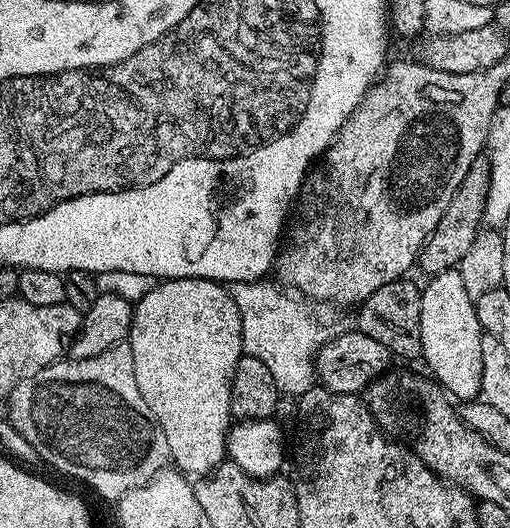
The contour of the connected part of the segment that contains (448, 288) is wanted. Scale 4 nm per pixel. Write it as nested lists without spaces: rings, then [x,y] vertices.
[[[457,269],[432,276],[428,282],[429,284],[424,284],[421,293],[423,363],[433,370],[434,377],[432,378],[454,400],[476,400],[481,393],[481,378],[483,377],[483,357],[481,356],[483,332],[477,320],[475,300],[468,295]]]

